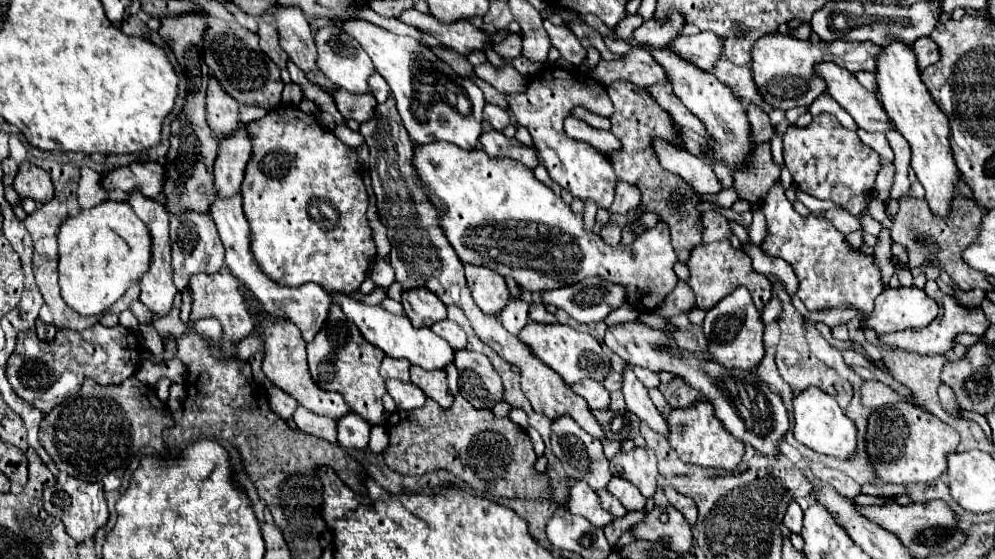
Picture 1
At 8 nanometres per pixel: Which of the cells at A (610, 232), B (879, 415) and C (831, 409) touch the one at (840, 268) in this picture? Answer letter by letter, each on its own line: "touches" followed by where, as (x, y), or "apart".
A: apart
B: apart
C: apart

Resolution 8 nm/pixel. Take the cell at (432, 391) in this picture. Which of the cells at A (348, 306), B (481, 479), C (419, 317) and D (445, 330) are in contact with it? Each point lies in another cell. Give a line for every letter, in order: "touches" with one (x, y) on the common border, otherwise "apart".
A: touches (426, 369)
B: touches (439, 404)
C: apart
D: apart

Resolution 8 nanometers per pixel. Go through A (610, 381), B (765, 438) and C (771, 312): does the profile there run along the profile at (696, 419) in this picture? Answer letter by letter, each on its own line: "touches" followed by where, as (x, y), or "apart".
A: apart
B: touches (721, 422)
C: apart

